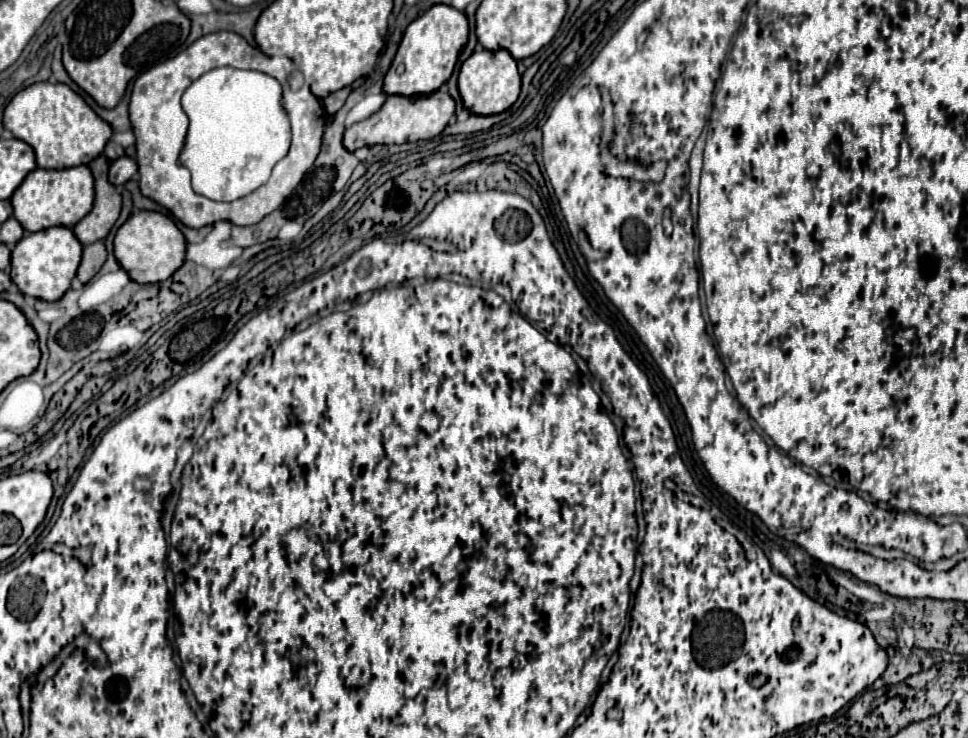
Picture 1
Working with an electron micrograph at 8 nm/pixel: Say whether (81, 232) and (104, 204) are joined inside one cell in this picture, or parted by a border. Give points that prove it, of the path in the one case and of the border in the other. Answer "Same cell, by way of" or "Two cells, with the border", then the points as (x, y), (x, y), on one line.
Same cell, by way of (98, 222)

